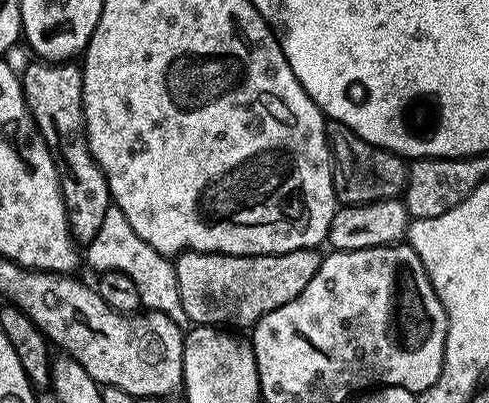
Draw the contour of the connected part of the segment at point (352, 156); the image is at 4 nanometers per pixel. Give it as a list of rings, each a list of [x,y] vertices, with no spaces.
[[[334,124],[328,130],[329,144],[335,162],[333,186],[341,205],[366,205],[369,201],[384,201],[387,197],[400,198],[408,177],[408,164],[397,153],[369,145],[361,137],[354,137],[346,125]]]

